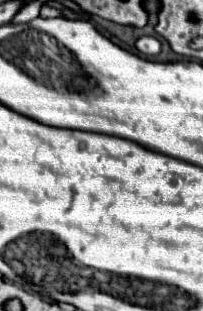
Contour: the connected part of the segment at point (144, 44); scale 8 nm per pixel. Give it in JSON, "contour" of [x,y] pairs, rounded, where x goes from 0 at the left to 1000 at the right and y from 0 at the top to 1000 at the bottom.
{"contour":[[[685,119],[665,132],[665,151],[685,170],[714,170],[714,177],[773,177],[793,164],[793,138],[764,119]]]}

